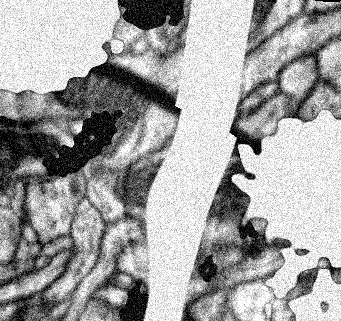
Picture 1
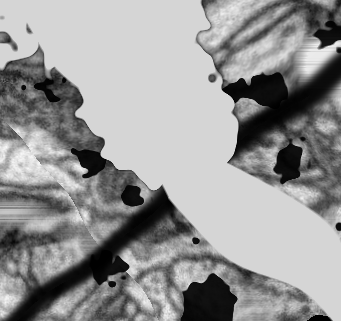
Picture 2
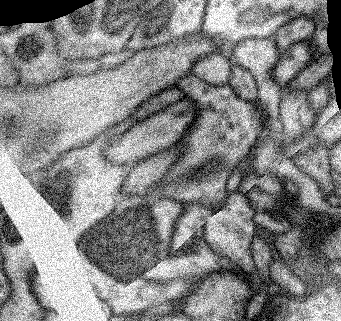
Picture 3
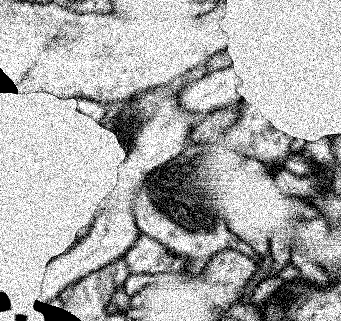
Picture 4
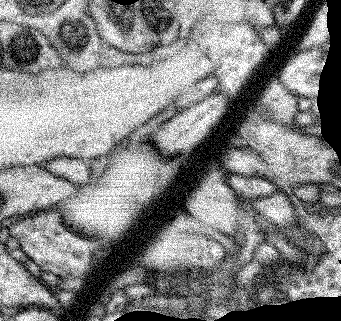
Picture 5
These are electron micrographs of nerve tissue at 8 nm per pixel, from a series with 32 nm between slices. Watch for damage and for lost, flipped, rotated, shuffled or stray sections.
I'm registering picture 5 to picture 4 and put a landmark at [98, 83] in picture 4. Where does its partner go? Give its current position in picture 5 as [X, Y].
[76, 141]

